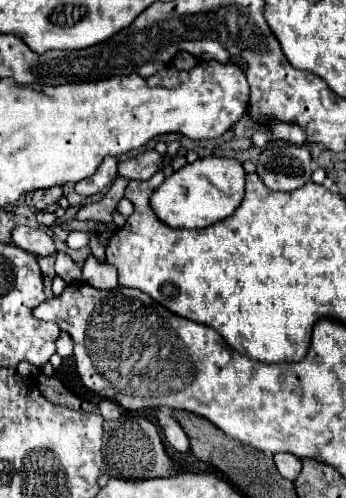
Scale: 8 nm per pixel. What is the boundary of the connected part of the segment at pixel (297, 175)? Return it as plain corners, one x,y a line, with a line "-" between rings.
268,145
256,161
258,175
272,191
294,191
310,181
310,151
304,145

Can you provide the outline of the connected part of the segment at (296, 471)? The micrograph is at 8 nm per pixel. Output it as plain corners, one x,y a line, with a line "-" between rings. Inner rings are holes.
276,453
274,455
274,463
280,471
280,475
284,475
286,479
290,481
296,481
296,477
300,475
300,469
302,469
302,463
298,457
290,455
290,453

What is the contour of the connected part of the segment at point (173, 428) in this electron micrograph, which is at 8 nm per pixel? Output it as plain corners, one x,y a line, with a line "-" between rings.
158,411
158,425
164,431
166,441
176,449
176,451
186,451
188,449
188,437
184,433
184,429
178,425
178,421
168,413
168,411

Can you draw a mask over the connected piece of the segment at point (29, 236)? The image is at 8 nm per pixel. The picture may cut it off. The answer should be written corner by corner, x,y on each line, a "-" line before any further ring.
14,227
12,229
12,243
32,255
52,255
56,253
56,247
54,247
54,241
52,237
42,231
42,229
32,229
32,227

